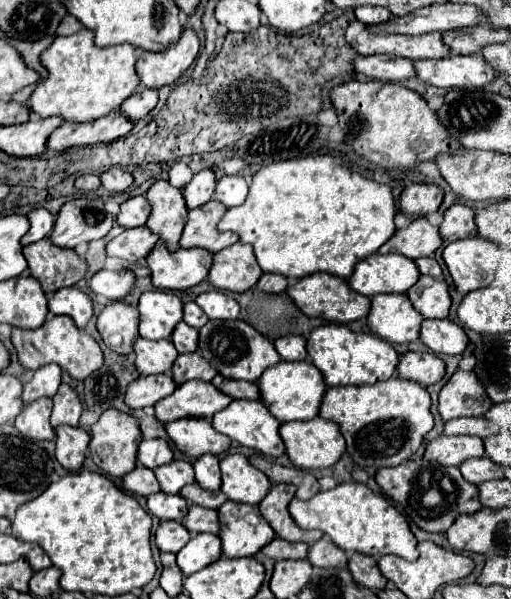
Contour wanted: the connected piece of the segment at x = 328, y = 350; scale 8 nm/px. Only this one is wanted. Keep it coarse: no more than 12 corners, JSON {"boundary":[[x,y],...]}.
{"boundary":[[345,325],[311,331],[325,385],[373,385],[395,373],[395,349]]}

